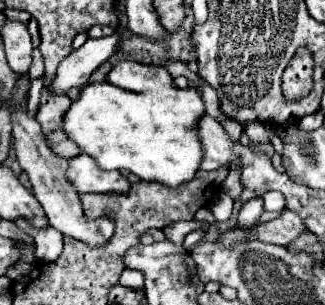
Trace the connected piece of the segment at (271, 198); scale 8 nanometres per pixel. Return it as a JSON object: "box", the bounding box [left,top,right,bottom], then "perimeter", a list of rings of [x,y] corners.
{"box":[263,192,285,212],"perimeter":[[[267,192],[263,196],[263,202],[265,202],[267,212],[283,212],[285,210],[285,200],[281,200],[279,192]]]}

